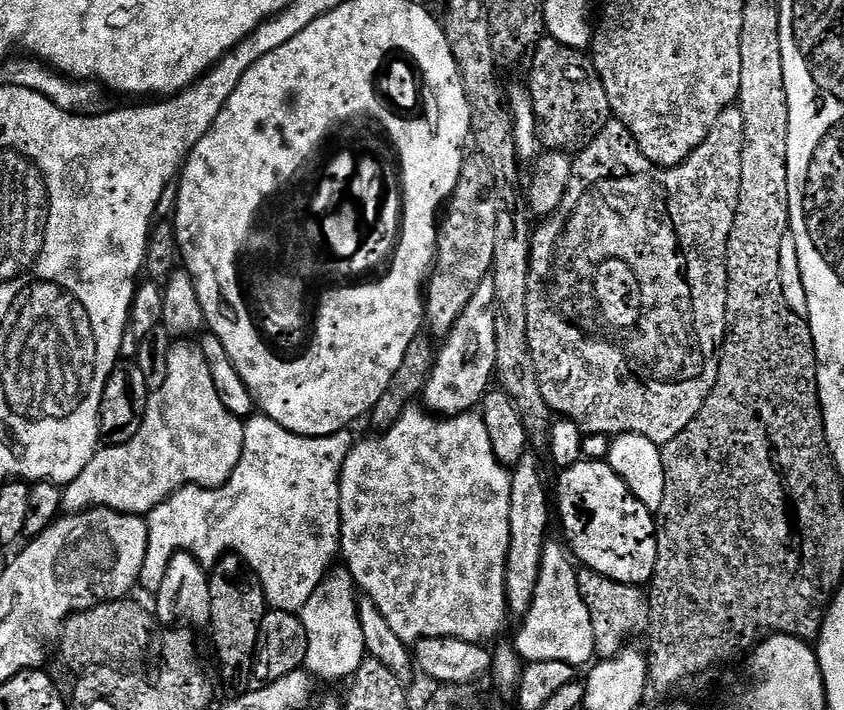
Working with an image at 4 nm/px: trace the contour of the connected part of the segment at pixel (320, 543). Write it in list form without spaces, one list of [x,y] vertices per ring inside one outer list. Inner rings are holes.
[[[256,414],[251,417],[244,425],[244,449],[242,458],[234,470],[234,474],[227,480],[223,488],[205,490],[195,486],[189,486],[176,493],[167,502],[160,507],[147,513],[148,521],[148,553],[144,559],[144,571],[140,573],[140,584],[148,587],[150,593],[156,594],[159,590],[163,576],[166,574],[168,563],[176,552],[188,552],[203,566],[214,566],[218,561],[224,559],[229,554],[235,554],[255,572],[256,577],[260,579],[260,584],[264,587],[264,597],[268,599],[269,605],[273,609],[281,612],[299,613],[305,600],[315,596],[322,579],[326,573],[333,567],[332,559],[337,559],[340,550],[340,471],[348,457],[348,451],[352,449],[354,436],[351,431],[345,430],[335,432],[333,436],[310,436],[296,432],[291,432],[288,428],[283,428],[279,419],[263,414]]]

